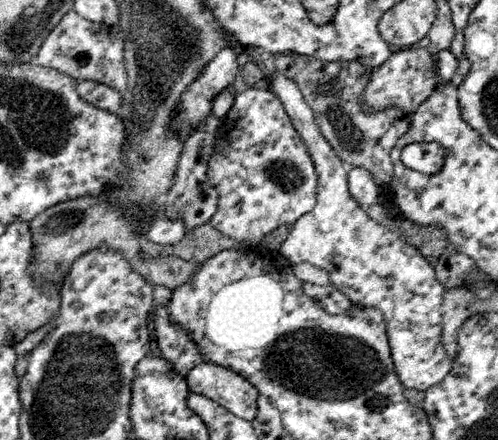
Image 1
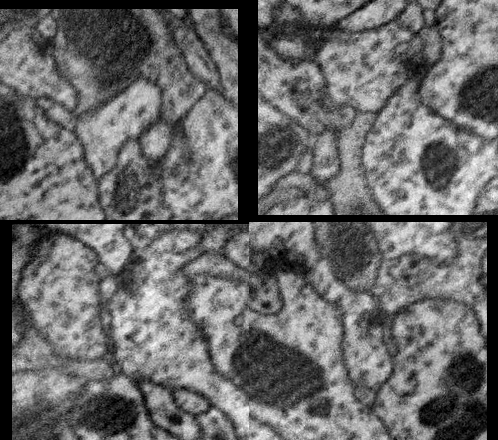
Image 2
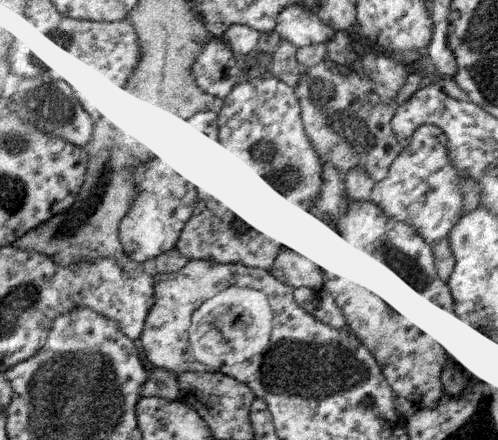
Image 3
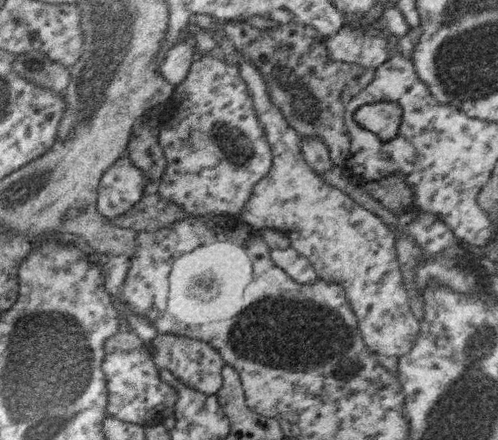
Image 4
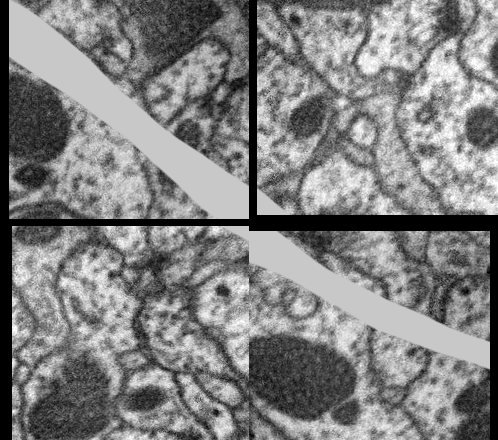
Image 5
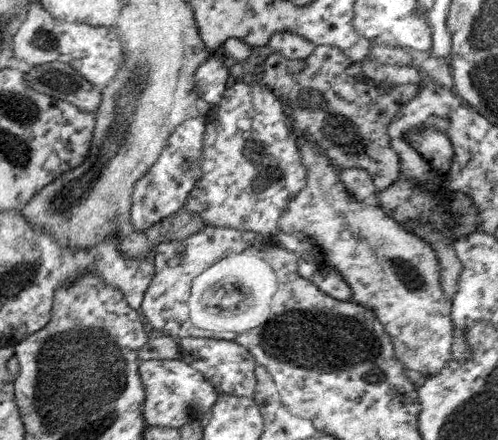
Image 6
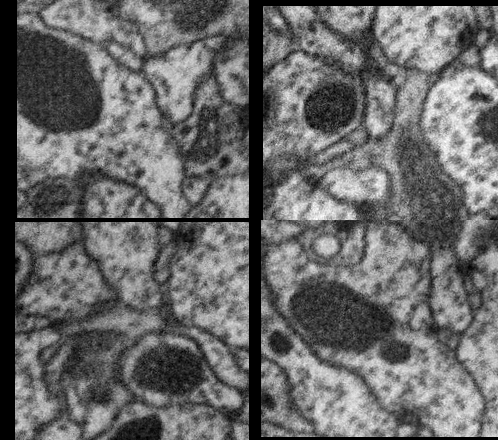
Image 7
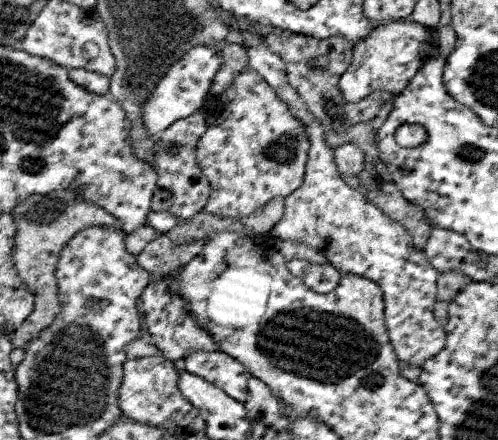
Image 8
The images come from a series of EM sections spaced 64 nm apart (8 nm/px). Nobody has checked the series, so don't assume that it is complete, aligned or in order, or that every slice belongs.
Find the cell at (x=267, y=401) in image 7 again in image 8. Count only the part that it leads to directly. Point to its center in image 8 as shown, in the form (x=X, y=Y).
(x=270, y=429)

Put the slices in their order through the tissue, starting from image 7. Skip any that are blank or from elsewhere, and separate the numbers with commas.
7, 2, 5, 8, 1, 4, 6, 3

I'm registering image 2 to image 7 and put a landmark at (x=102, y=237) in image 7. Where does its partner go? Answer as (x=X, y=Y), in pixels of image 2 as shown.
(x=36, y=276)

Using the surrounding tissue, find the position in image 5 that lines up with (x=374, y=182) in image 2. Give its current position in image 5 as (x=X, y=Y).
(x=414, y=143)

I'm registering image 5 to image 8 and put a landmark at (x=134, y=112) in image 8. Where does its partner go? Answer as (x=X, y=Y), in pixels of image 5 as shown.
(x=149, y=98)

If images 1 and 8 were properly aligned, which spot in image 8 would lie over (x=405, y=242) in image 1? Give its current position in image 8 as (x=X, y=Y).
(x=397, y=221)

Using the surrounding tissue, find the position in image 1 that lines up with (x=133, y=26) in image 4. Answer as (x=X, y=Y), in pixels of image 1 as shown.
(x=181, y=56)

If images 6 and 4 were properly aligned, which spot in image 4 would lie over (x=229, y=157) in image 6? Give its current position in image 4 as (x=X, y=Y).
(x=194, y=145)

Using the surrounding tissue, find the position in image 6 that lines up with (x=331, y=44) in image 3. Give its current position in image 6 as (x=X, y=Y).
(x=318, y=58)

